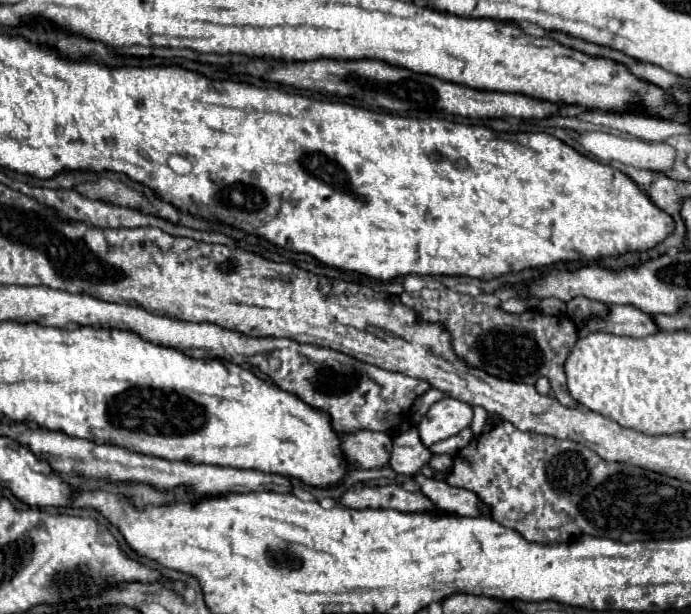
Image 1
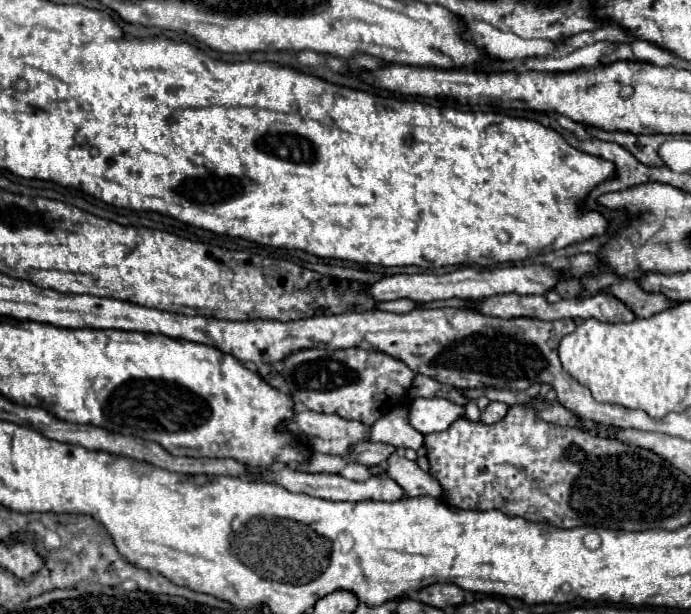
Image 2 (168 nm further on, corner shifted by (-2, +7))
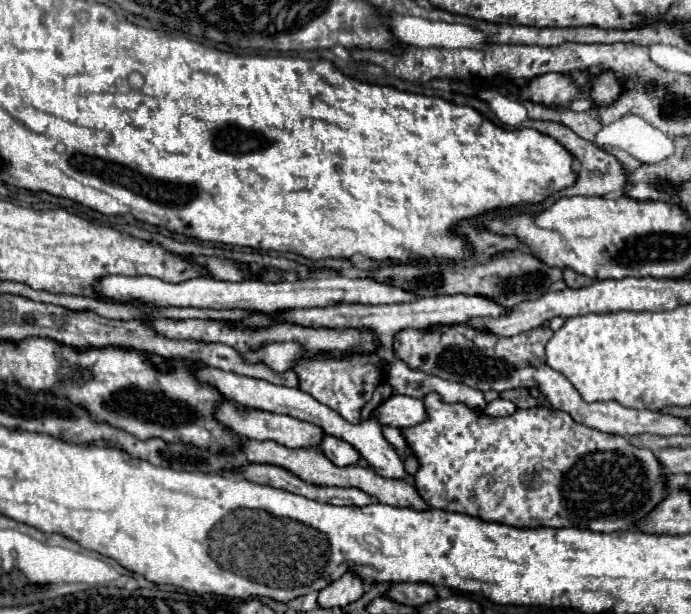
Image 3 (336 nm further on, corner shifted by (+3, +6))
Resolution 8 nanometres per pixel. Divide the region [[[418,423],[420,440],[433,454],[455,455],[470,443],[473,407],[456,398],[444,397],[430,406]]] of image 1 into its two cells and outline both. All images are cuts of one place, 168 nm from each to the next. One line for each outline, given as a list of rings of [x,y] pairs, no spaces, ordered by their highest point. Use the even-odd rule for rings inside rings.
[[[444,397],[430,406],[418,423],[418,432],[422,444],[432,447],[445,438],[457,436],[465,428],[471,427],[473,407],[456,398]]]
[[[468,427],[462,430],[460,434],[457,434],[457,436],[451,436],[450,438],[445,438],[445,440],[441,442],[436,442],[432,447],[429,447],[429,450],[432,451],[433,454],[438,455],[455,455],[459,450],[462,450],[462,448],[465,448],[465,446],[470,443],[472,437],[472,429]]]

